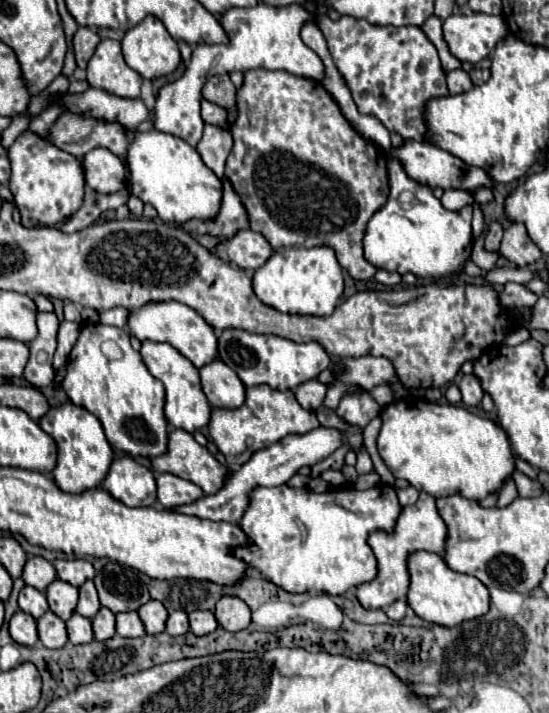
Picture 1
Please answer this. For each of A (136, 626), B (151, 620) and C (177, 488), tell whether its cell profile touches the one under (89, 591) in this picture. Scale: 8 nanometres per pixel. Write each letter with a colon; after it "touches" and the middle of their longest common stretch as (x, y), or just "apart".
A: apart
B: apart
C: apart

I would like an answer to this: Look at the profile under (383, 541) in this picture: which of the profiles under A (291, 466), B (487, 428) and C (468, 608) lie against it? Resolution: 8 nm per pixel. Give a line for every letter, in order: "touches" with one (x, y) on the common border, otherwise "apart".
A: apart
B: touches (428, 494)
C: touches (408, 568)

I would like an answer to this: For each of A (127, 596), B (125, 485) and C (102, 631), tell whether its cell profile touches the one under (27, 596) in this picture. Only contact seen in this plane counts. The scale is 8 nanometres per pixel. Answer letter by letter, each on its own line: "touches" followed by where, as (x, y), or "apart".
A: apart
B: apart
C: apart

